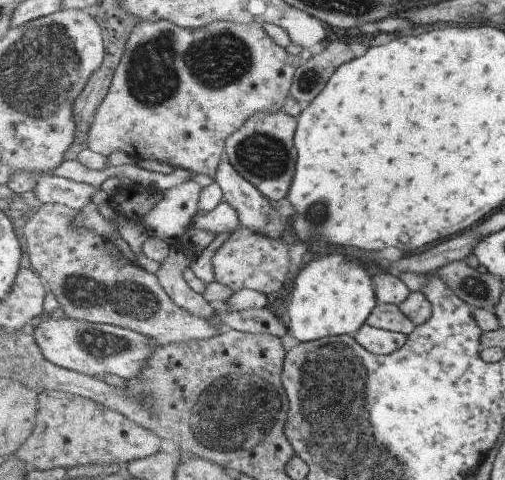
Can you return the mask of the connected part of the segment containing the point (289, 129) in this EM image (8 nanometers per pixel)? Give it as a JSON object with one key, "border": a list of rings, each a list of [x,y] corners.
{"border":[[[284,109],[276,112],[257,112],[242,128],[226,139],[226,157],[237,171],[250,181],[269,200],[287,199],[298,165],[294,137],[298,118]]]}

